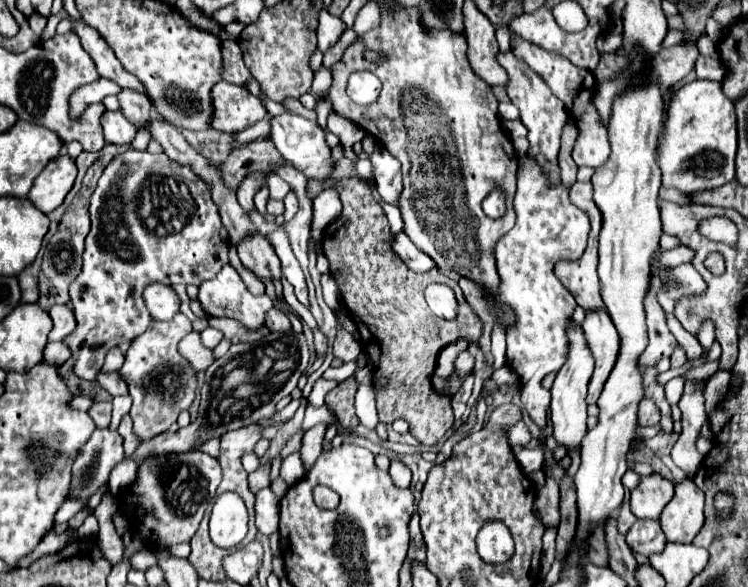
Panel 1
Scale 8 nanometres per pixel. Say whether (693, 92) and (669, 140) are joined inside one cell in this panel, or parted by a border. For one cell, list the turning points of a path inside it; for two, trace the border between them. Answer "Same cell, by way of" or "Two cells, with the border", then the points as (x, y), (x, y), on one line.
Same cell, by way of (683, 115)

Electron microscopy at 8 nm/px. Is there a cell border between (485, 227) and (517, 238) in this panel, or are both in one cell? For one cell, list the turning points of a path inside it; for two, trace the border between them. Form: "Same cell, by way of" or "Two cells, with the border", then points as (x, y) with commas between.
Two cells, with the border (498, 274), (495, 258), (496, 243), (502, 235), (512, 230), (515, 225), (514, 195)

